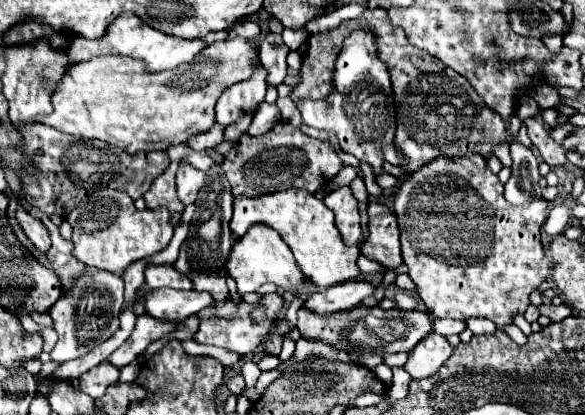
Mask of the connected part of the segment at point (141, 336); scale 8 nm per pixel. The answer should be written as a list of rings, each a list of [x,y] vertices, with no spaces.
[[[140,315],[134,327],[134,333],[108,357],[108,363],[114,367],[122,369],[128,363],[132,363],[152,341],[168,335],[176,323],[164,323],[164,321],[154,321],[154,317]]]

